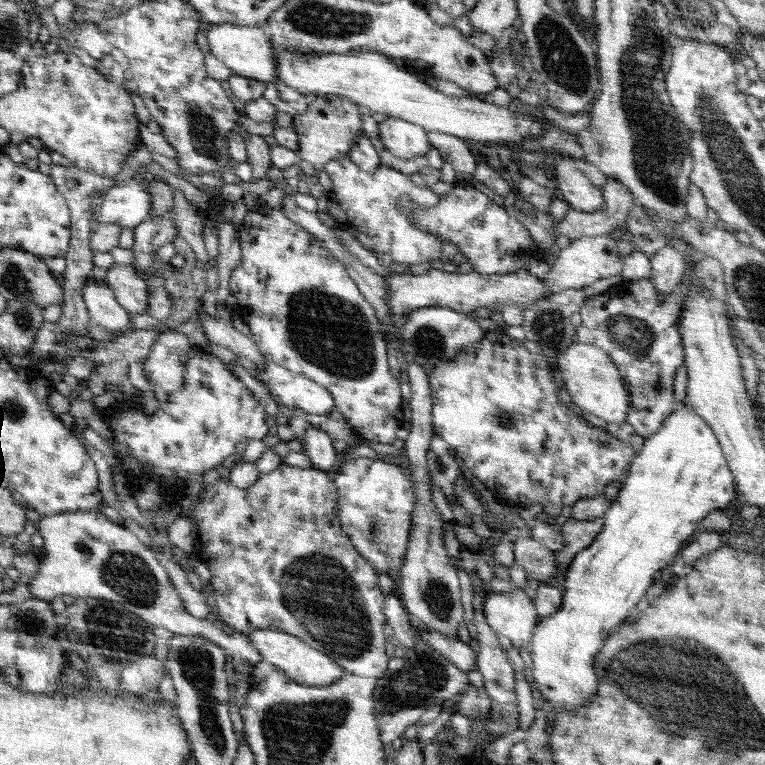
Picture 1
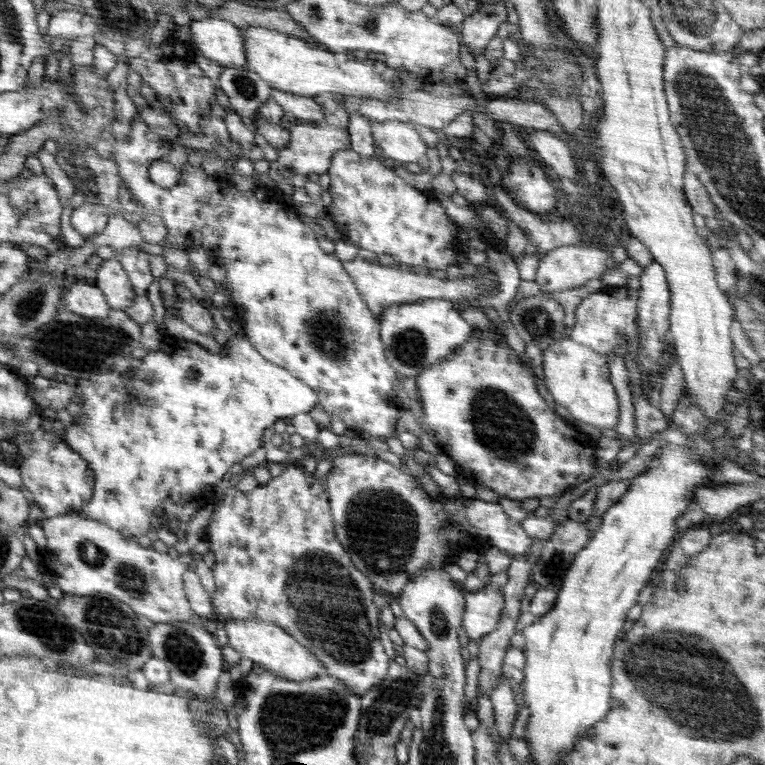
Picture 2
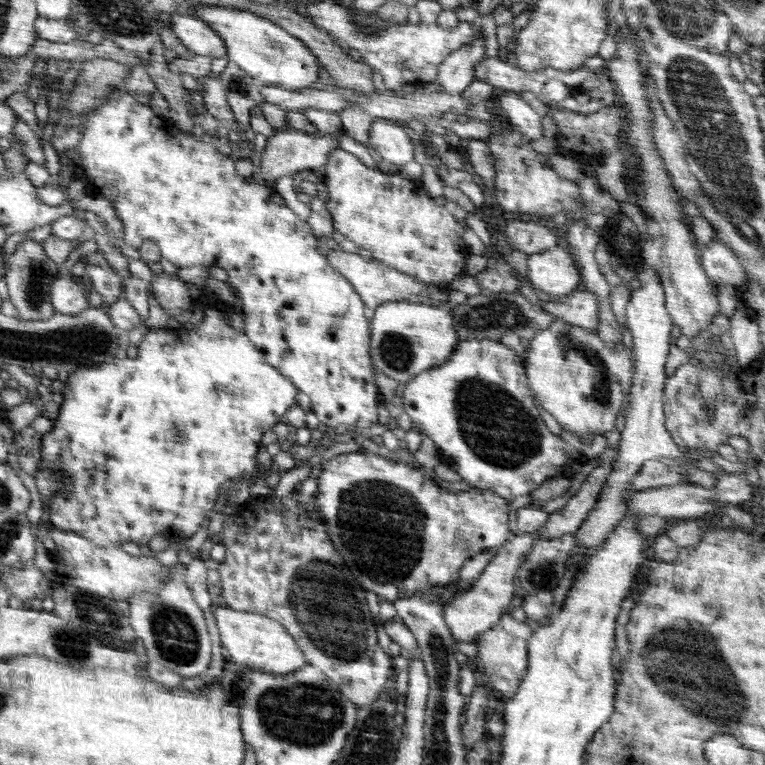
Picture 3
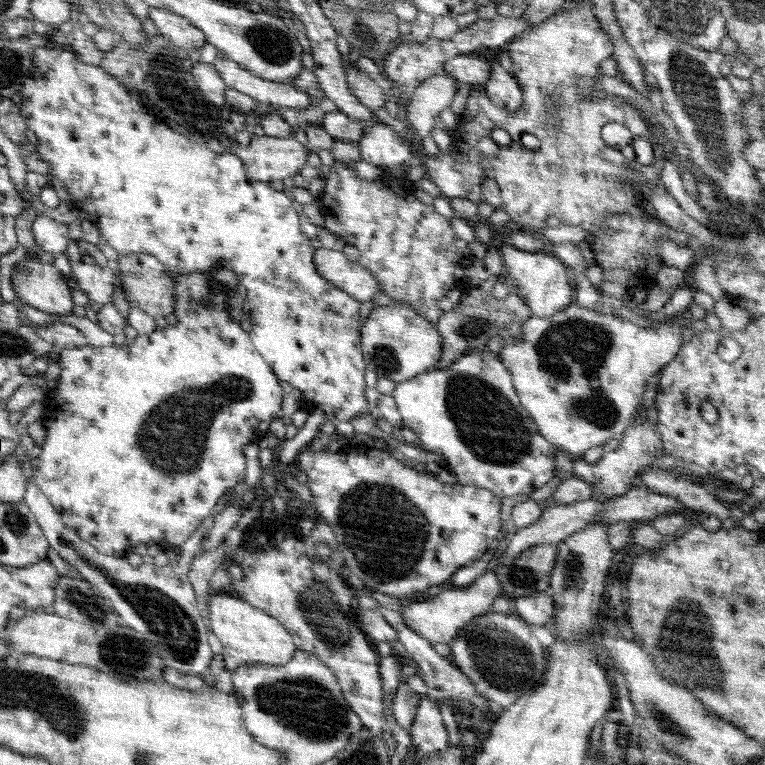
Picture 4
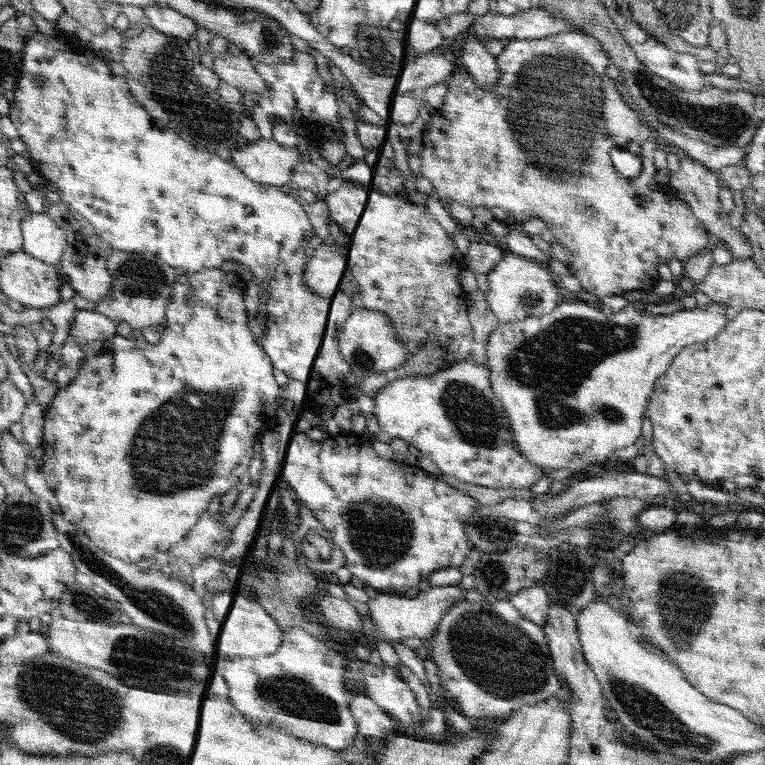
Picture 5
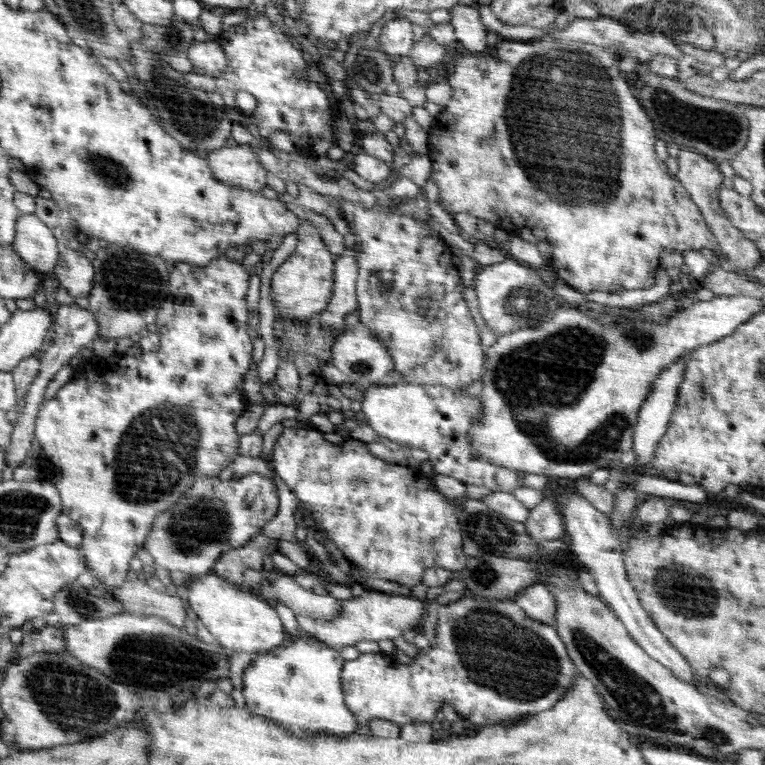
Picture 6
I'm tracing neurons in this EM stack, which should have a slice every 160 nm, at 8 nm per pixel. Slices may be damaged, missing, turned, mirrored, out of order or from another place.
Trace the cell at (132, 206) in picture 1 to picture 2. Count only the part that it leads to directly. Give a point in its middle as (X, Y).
(91, 219)

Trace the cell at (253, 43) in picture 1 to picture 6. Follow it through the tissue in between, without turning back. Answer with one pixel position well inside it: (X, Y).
(148, 7)

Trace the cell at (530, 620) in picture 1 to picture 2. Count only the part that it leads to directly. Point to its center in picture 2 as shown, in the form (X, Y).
(484, 609)

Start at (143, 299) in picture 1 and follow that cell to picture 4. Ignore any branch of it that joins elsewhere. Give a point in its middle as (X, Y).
(94, 276)

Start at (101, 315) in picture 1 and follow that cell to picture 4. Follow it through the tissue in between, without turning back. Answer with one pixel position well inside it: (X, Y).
(39, 284)

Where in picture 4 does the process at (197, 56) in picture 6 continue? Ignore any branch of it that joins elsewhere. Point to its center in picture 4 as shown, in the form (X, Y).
(279, 95)

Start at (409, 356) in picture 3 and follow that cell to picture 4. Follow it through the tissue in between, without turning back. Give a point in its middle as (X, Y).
(398, 344)

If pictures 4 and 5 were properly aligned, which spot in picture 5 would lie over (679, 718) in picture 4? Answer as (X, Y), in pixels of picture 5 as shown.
(676, 717)

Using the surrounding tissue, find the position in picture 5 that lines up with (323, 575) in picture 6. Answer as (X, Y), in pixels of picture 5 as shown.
(314, 572)

